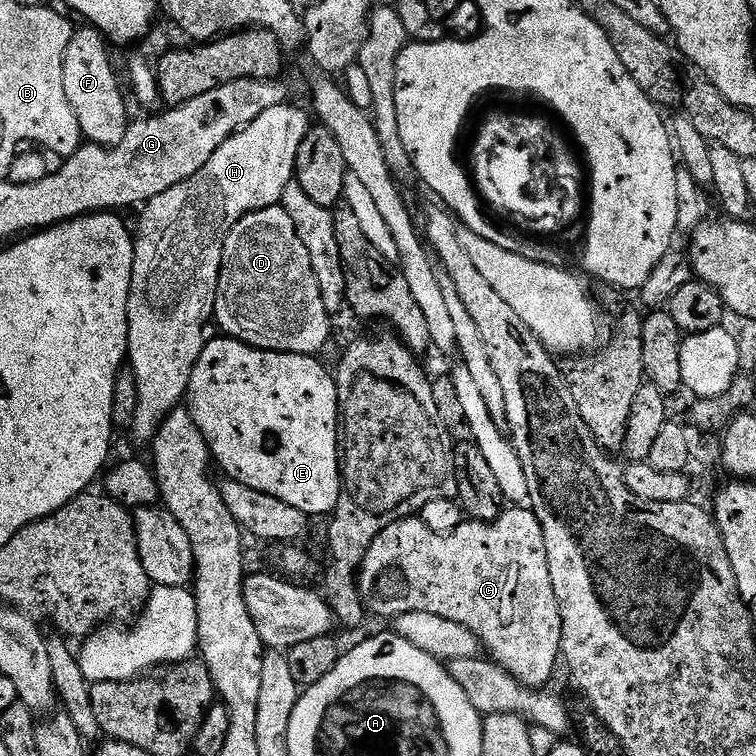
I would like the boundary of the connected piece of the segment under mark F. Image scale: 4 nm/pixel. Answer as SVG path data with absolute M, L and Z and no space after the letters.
M77 27L73 31L70 46L66 46L66 58L62 58L62 86L66 86L66 99L74 110L74 118L78 118L81 137L90 144L114 148L126 134L130 115L128 116L128 108L124 105L120 80L112 69L109 45L95 28L83 27Z

